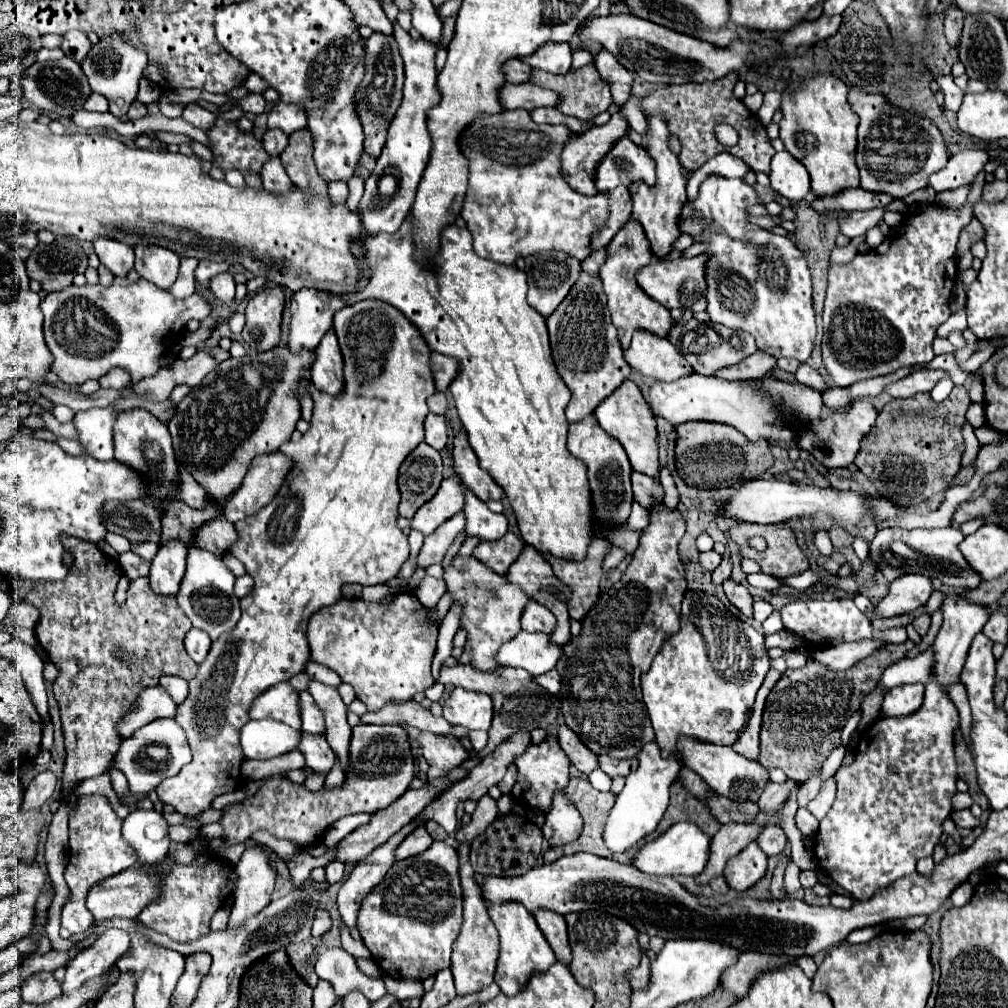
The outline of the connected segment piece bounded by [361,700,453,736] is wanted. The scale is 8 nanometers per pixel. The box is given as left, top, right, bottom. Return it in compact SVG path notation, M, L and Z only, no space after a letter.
M413 700L403 704L387 704L379 712L367 712L361 716L361 724L409 724L441 736L449 736L453 732L453 726L445 718L435 718L429 710L421 708Z

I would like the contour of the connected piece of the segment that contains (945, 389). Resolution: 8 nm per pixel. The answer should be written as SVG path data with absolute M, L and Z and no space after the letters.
M943 378L943 380L940 380L940 382L930 392L930 396L935 402L942 402L949 396L953 387L954 383L950 378Z

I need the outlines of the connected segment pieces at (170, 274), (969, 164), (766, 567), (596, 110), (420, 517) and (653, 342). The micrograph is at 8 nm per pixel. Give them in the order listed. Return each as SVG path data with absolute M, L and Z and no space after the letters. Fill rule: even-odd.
M135 246L135 270L141 278L167 290L179 270L179 256L161 246Z
M963 150L949 158L947 166L937 170L929 176L929 186L935 192L955 190L963 184L969 184L975 180L975 176L983 170L983 166L989 162L987 152L983 150Z
M739 524L731 528L731 538L741 546L741 554L745 558L753 558L759 562L765 574L775 578L785 578L791 574L801 574L809 568L807 556L797 546L793 532L785 524L775 526L755 526L755 524ZM753 536L761 536L767 542L765 552L757 552L749 546Z
M587 64L577 70L571 68L567 74L559 76L557 82L561 82L563 86L549 84L553 80L555 76L537 72L537 70L533 70L529 78L529 82L533 84L553 86L551 90L559 94L557 108L567 116L575 116L581 120L593 120L597 114L605 112L613 102L611 88L607 86L607 82L603 82L595 64Z
M457 476L443 480L439 494L435 494L435 498L431 498L431 502L423 504L417 510L415 518L411 520L413 530L419 530L423 536L429 536L437 530L439 524L443 524L453 514L463 510L463 504L465 504L463 502L463 490L457 482L459 482Z
M635 330L631 346L625 350L625 360L643 376L663 382L671 382L693 372L689 362L685 362L667 338L659 338L645 330Z

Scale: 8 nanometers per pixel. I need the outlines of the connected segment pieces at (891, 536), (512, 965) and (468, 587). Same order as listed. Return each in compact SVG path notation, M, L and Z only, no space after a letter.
M953 526L939 528L939 530L883 528L875 534L875 538L869 546L869 560L887 578L887 582L893 582L899 576L915 572L915 574L925 574L925 576L937 578L943 584L953 586L957 590L977 588L979 576L971 570L971 566L965 562L963 554L959 552L961 540L963 540L963 534Z
M487 902L487 912L499 932L499 960L497 960L495 982L499 984L501 992L505 992L507 996L513 996L525 986L531 972L547 970L551 964L557 962L557 958L555 958L555 952L551 950L549 942L545 940L543 932L539 930L533 914L523 904L519 904L519 902L491 904L491 902Z
M473 556L467 558L453 558L453 564L445 568L445 584L447 590L453 594L455 602L463 604L463 616L461 616L461 628L467 630L467 644L473 648L473 660L471 666L475 670L495 670L499 664L495 662L495 654L503 642L509 642L519 630L519 618L523 612L523 606L527 602L527 594L505 582L503 576L495 574L489 576L491 570L477 562Z

